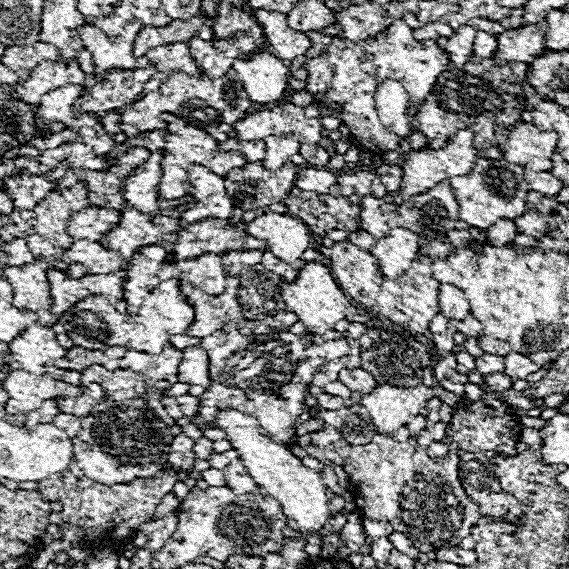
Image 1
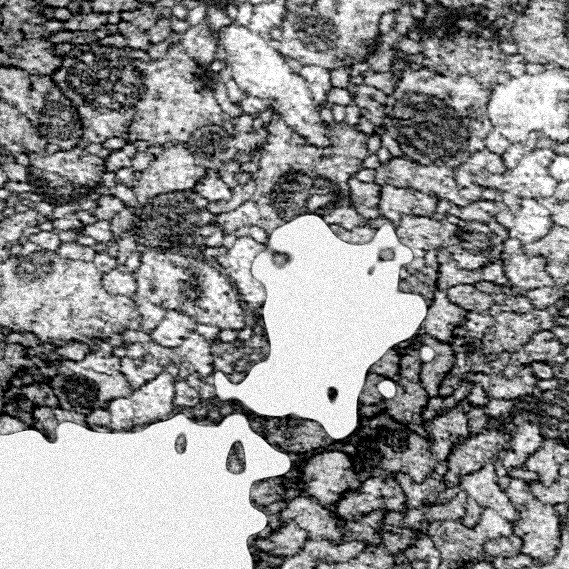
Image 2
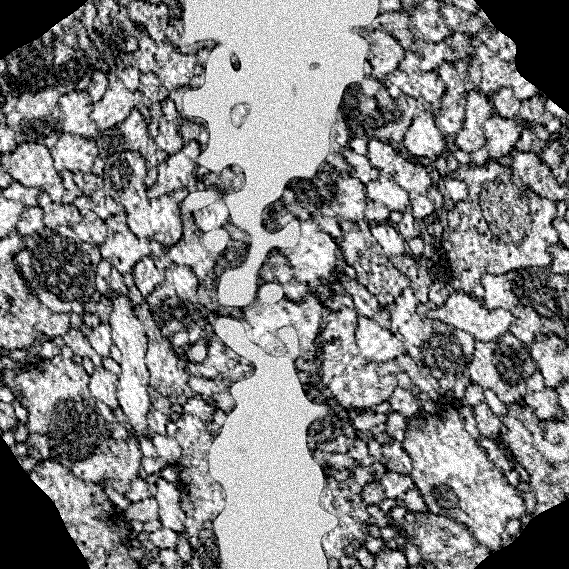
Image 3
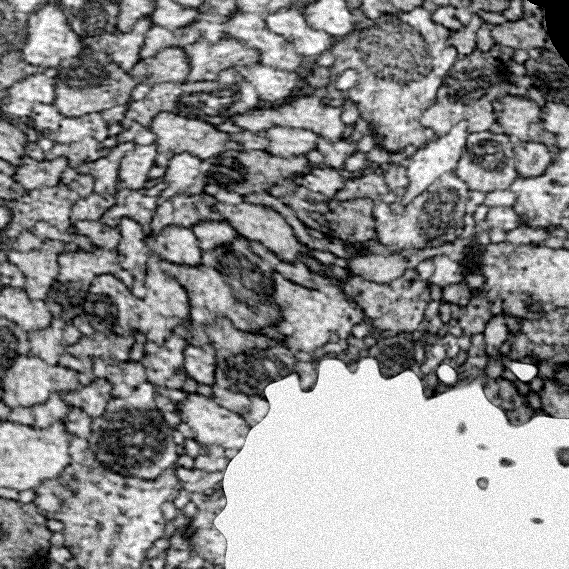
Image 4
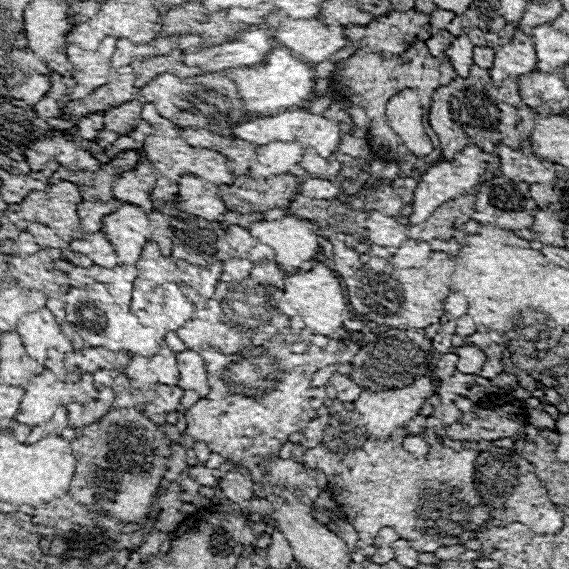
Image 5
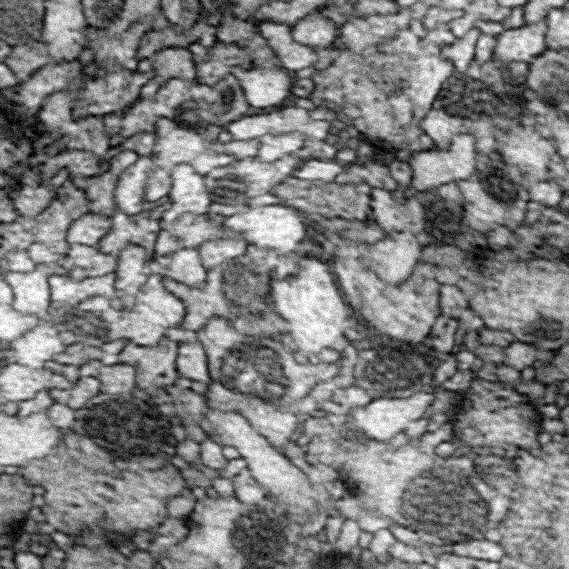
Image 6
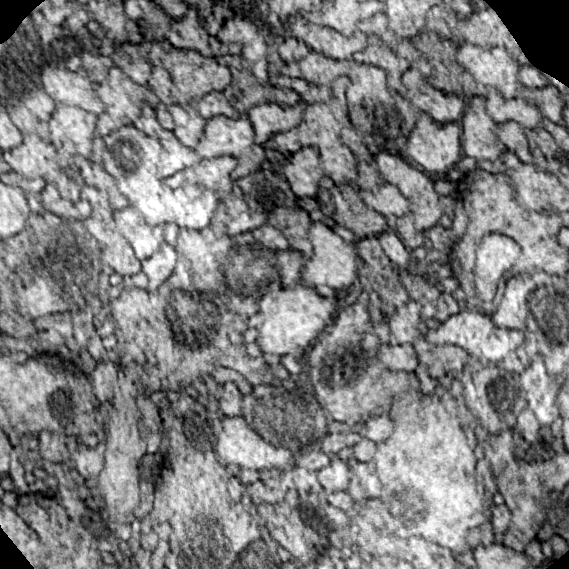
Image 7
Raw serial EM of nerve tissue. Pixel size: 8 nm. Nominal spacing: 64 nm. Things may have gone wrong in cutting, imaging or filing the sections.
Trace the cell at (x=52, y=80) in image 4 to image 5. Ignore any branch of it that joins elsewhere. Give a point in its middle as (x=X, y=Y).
(x=33, y=91)

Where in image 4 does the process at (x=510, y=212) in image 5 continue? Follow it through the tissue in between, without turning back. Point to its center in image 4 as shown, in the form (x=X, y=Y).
(x=486, y=164)

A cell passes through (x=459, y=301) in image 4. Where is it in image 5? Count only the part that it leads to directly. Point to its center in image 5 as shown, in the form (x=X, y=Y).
(x=467, y=326)

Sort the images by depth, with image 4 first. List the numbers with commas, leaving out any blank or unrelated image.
4, 3, 6, 1, 2, 7, 5

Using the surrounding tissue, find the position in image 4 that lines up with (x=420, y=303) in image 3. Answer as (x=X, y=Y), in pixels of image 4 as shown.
(x=391, y=204)

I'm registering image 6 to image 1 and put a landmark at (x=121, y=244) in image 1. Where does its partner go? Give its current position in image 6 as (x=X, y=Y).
(x=111, y=247)

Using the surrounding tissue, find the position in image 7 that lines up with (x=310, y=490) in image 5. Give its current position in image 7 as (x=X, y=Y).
(x=151, y=443)

